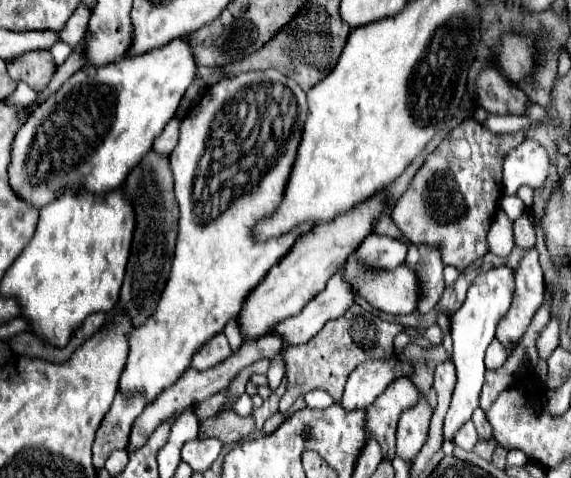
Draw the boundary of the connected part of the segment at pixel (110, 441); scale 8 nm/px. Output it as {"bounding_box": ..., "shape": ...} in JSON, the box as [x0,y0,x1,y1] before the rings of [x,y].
{"bounding_box":[93,395,145,457],"shape":[[[121,395],[115,397],[109,413],[101,421],[97,429],[97,437],[93,443],[93,457],[109,457],[115,449],[127,449],[131,425],[145,409],[141,399],[133,399],[133,403],[125,403]]]}

